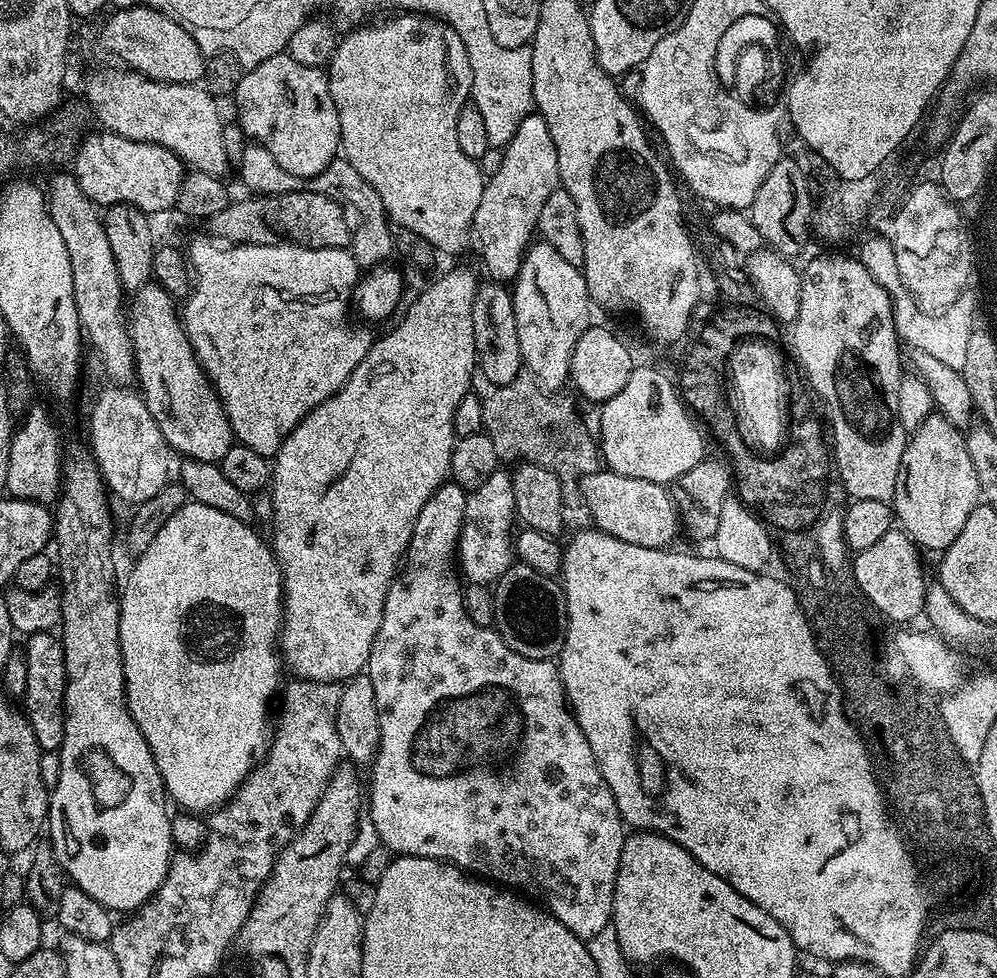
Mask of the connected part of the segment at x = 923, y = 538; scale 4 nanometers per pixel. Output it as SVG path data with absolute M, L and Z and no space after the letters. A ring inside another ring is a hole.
M944 415L928 416L926 422L922 422L922 426L918 426L915 432L907 437L902 462L898 466L898 478L890 503L899 527L914 541L917 548L929 548L930 551L936 552L935 554L940 554L950 546L950 542L954 542L954 538L958 538L966 518L974 514L976 505L981 503L981 500L978 474L967 450L965 433L955 428Z

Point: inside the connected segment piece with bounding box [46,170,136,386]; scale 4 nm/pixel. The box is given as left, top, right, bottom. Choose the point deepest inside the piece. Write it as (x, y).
(98, 292)

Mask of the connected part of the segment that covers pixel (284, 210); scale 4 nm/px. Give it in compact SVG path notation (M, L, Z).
M273 192L252 194L249 200L233 199L226 210L218 210L206 222L211 235L230 244L301 244L307 248L351 249L350 226L342 214L342 206L326 194L313 192Z

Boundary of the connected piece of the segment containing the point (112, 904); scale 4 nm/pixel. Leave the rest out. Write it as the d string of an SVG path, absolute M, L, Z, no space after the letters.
M91 451L67 453L62 464L62 487L60 495L54 504L54 548L60 551L58 556L58 591L60 593L60 623L59 635L64 642L64 657L66 658L66 694L64 695L64 741L60 747L62 774L58 774L58 786L50 789L48 797L48 819L46 821L46 836L52 845L58 862L64 867L64 875L75 887L86 890L88 894L102 906L106 906L113 914L131 914L141 908L148 899L156 893L158 886L168 873L168 867L174 855L174 843L171 836L172 816L169 801L166 799L164 783L160 777L158 766L150 754L150 746L138 730L134 718L128 709L128 698L124 694L124 663L120 649L120 597L118 595L118 580L116 584L116 564L112 561L112 512L108 509L110 492L105 485L103 474L93 459Z

